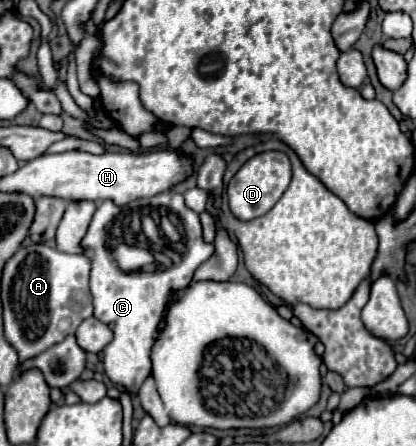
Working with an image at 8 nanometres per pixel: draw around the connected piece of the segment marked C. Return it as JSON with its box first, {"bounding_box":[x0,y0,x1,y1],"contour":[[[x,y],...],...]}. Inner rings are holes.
{"bounding_box":[80,191,214,393],"contour":[[[174,191],[160,193],[156,197],[144,199],[144,205],[168,207],[168,209],[176,211],[176,215],[180,217],[182,227],[184,227],[184,237],[186,237],[186,251],[178,265],[164,269],[164,271],[154,271],[154,273],[146,273],[146,271],[124,273],[118,267],[118,263],[114,261],[114,257],[106,245],[108,225],[114,221],[114,217],[118,217],[124,211],[110,199],[106,199],[98,205],[88,231],[86,231],[84,239],[80,241],[80,247],[86,249],[92,257],[90,291],[94,295],[94,317],[98,317],[102,323],[108,323],[114,331],[114,339],[102,349],[102,355],[104,355],[102,365],[104,365],[104,371],[110,377],[110,381],[128,393],[138,393],[140,385],[150,375],[150,369],[152,369],[150,345],[154,341],[154,331],[160,323],[160,315],[162,315],[166,297],[170,297],[170,293],[174,293],[174,289],[184,289],[192,281],[194,271],[214,255],[214,245],[206,243],[202,239],[202,227],[200,227],[198,213],[186,207],[184,197],[180,193],[174,193]]]}

